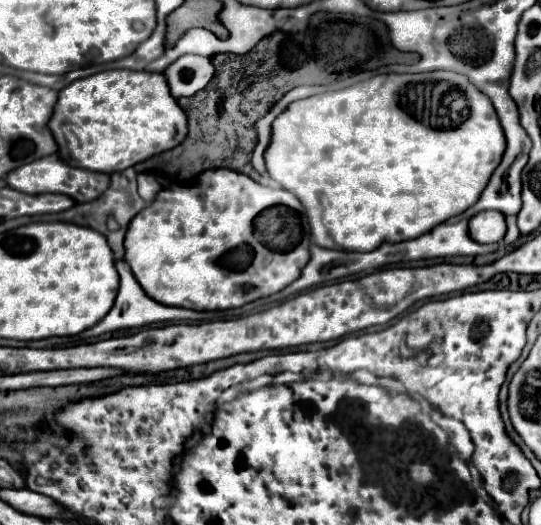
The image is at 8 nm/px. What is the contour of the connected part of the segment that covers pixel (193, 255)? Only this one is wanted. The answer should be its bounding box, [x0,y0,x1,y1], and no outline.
[124,169,310,311]

